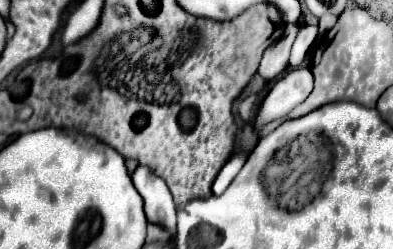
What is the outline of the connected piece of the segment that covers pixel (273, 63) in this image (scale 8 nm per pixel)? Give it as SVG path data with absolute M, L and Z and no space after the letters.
M285 24L285 32L283 32L281 40L277 40L277 44L271 44L265 50L263 60L259 64L259 74L265 80L273 80L285 72L287 62L289 62L289 50L299 34L299 28L301 28L299 24Z

